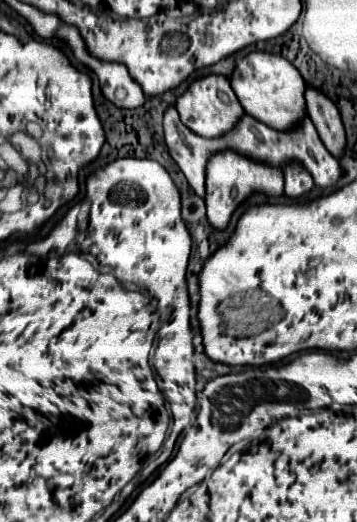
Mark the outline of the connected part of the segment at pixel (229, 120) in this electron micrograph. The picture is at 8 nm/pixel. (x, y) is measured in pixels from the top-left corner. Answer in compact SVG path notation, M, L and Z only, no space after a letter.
M205 75L191 81L191 85L187 87L187 95L179 95L175 107L181 115L181 123L201 137L219 137L227 133L245 113L225 75Z

